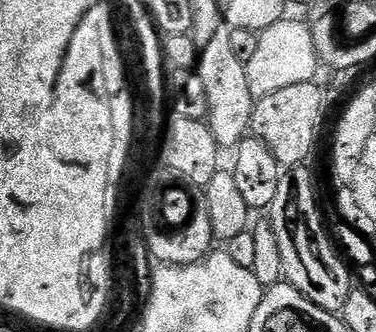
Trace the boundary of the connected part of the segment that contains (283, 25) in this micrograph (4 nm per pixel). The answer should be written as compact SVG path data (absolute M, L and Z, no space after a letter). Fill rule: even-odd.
M286 17L268 26L260 34L257 52L245 64L250 95L254 101L287 86L300 85L313 82L318 76L320 62L313 41L311 26L305 21L298 21Z

